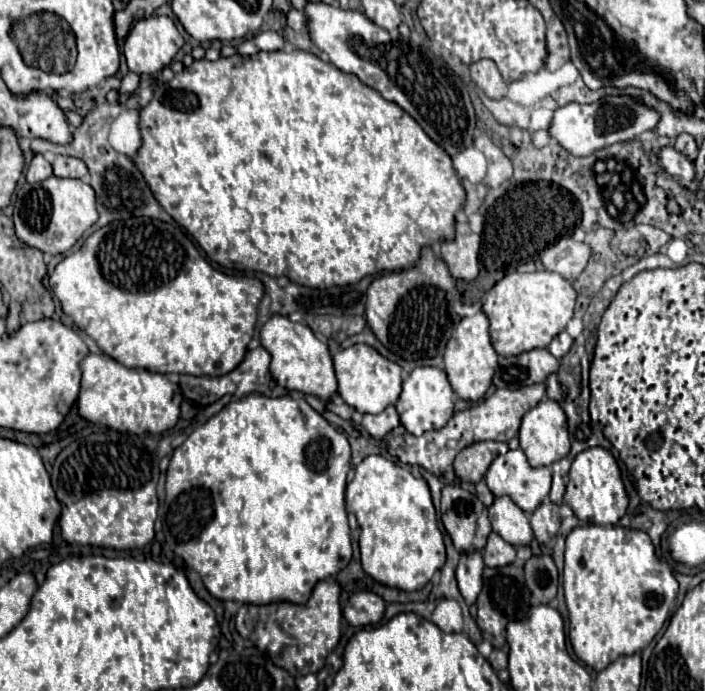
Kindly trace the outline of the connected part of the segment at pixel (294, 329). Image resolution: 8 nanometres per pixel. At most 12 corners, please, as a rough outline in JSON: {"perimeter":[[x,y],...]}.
{"perimeter":[[274,314],[260,328],[278,386],[336,394],[332,356],[308,326]]}

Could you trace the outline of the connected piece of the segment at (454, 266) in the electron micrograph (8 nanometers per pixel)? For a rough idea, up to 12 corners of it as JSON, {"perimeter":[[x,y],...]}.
{"perimeter":[[466,222],[442,242],[442,260],[456,280],[478,276],[480,236]]}

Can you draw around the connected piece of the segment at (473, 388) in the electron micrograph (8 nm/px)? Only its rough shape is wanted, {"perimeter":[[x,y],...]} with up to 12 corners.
{"perimeter":[[486,316],[464,318],[444,352],[458,398],[478,402],[498,354]]}

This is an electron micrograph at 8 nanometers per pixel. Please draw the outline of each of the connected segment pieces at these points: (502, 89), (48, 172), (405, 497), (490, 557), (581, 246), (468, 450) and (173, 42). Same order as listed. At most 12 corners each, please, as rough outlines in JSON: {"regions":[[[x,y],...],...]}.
{"regions":[[[488,58],[470,66],[472,82],[488,98],[504,98],[508,84]],[[42,154],[28,166],[26,180],[38,182],[52,176],[52,166]],[[380,454],[348,482],[360,560],[414,592],[446,562],[424,478]],[[498,534],[488,536],[482,558],[488,568],[512,564],[516,558]],[[562,238],[540,260],[574,282],[590,260],[590,246]],[[476,442],[454,460],[456,478],[480,482],[507,443]],[[168,16],[138,20],[124,42],[130,72],[158,74],[184,38]]]}

